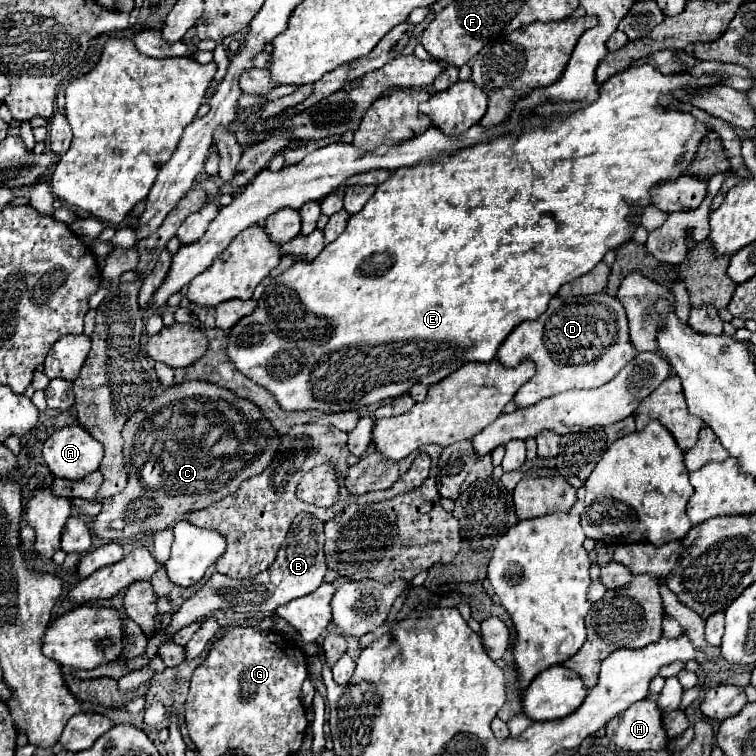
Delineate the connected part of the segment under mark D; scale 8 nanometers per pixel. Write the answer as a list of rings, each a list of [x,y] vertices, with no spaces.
[[[606,292],[588,300],[592,302],[566,304],[558,296],[552,298],[540,318],[516,326],[498,348],[496,360],[504,366],[518,366],[522,360],[536,364],[536,374],[514,396],[518,408],[532,406],[566,390],[598,388],[612,380],[624,364],[634,358],[636,350],[628,338],[628,320],[622,304]]]

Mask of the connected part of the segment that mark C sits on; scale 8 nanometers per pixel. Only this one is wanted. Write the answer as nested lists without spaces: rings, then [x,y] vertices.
[[[190,380],[166,388],[144,410],[138,410],[128,418],[122,430],[124,458],[128,460],[128,486],[102,502],[102,512],[94,520],[94,532],[106,540],[160,532],[182,520],[188,510],[206,508],[224,496],[234,494],[244,480],[260,474],[280,448],[278,432],[264,414],[260,416],[260,412],[262,410],[252,400],[238,398],[234,392],[212,382]]]

